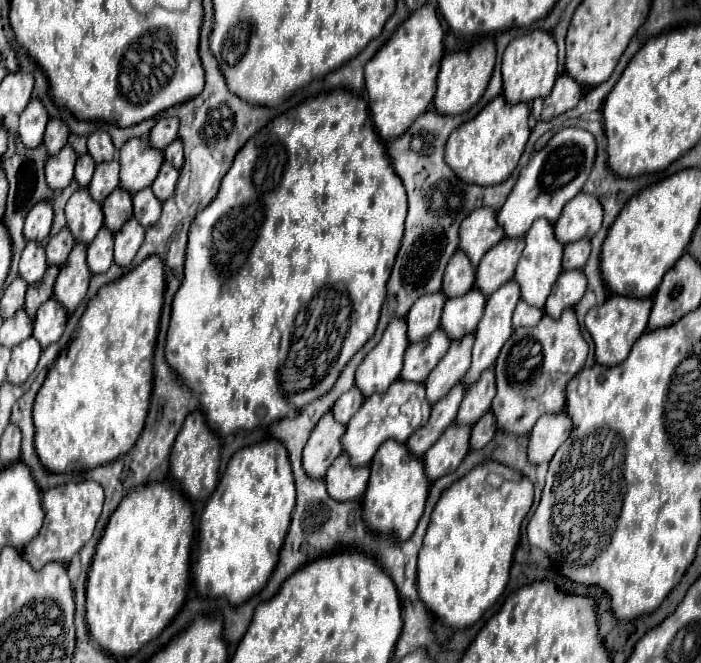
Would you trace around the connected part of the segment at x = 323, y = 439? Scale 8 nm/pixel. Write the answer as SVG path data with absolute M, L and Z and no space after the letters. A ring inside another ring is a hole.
M326 413L318 425L314 427L306 447L304 447L304 471L308 477L324 479L326 469L332 465L332 461L342 453L342 435L346 427L336 423L332 413Z

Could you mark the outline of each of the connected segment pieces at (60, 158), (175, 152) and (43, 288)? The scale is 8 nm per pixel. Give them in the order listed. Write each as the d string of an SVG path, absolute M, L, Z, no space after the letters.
M70 145L62 147L62 151L46 161L46 181L52 191L62 191L74 179L76 153Z
M176 139L176 141L172 141L172 145L168 145L168 149L164 149L164 157L166 157L166 161L168 163L172 163L172 165L176 165L176 169L180 169L182 167L182 163L184 163L184 153L182 153L182 143Z
M48 267L46 273L44 273L44 277L42 277L42 281L36 283L36 285L30 285L30 287L28 287L24 311L28 313L30 319L34 319L36 309L38 309L44 301L48 301L48 297L52 297L56 277L58 277L58 267Z

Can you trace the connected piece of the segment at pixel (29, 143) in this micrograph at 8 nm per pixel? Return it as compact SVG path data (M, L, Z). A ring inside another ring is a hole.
M32 99L20 115L20 139L26 147L38 147L44 139L44 129L48 123L48 111L40 99Z

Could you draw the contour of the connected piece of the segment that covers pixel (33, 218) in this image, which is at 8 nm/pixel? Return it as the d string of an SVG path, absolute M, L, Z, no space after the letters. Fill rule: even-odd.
M48 201L36 203L24 223L26 241L44 241L52 227L52 205Z

